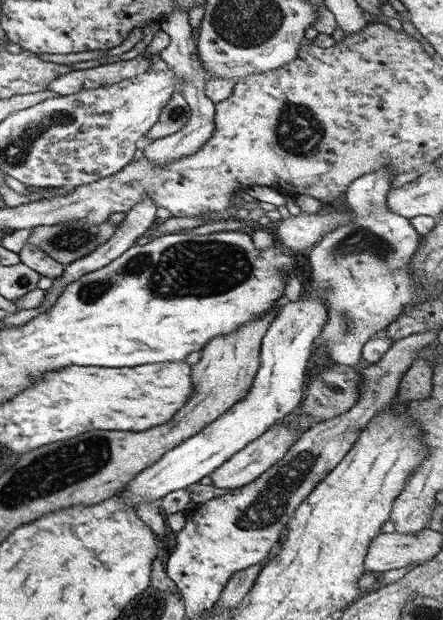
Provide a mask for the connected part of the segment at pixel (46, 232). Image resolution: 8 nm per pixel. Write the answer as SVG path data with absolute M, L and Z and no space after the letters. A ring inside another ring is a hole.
M123 216L107 221L103 224L90 225L83 221L34 227L32 236L26 243L36 247L65 266L94 252L98 245L110 239L115 228L123 222Z

